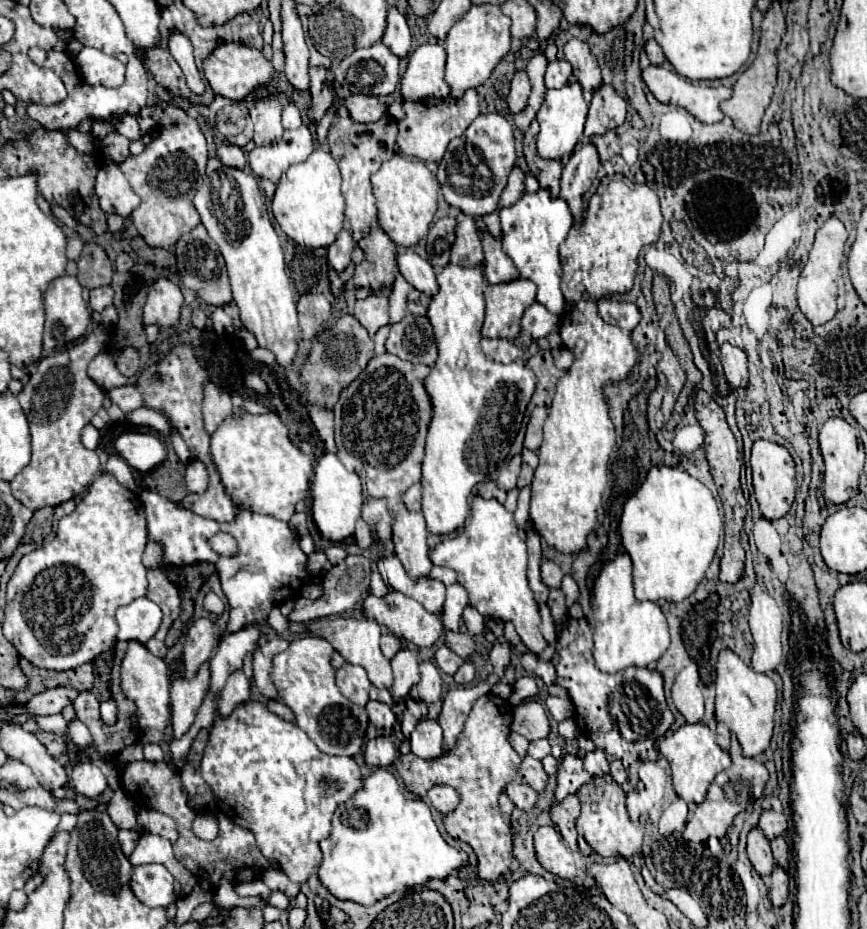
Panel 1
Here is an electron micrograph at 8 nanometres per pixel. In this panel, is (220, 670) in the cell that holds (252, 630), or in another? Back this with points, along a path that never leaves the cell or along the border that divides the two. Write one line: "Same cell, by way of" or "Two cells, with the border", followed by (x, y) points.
Same cell, by way of (220, 661)

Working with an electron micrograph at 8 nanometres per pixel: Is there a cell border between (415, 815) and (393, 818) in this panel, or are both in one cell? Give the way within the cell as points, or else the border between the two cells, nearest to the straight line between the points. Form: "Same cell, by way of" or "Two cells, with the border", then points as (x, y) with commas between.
Same cell, by way of (404, 820)

